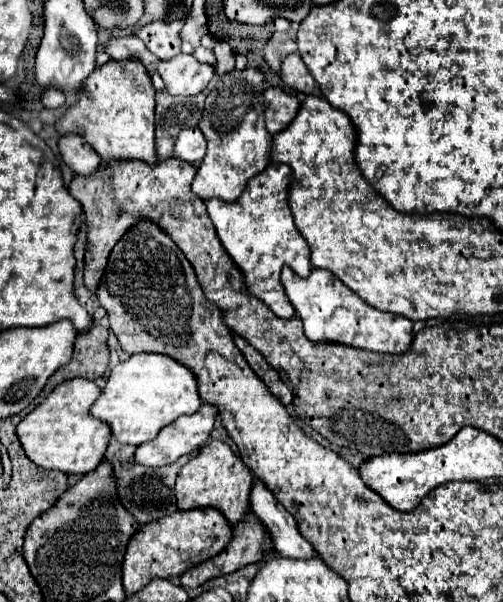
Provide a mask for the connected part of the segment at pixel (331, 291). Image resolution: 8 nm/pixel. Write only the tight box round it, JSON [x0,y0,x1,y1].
[282,269,412,353]

